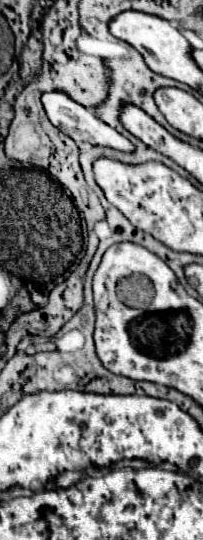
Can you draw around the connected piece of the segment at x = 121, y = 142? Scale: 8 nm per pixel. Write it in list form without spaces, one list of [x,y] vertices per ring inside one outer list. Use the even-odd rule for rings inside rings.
[[[43,92],[41,102],[45,106],[49,120],[67,136],[71,136],[77,144],[99,144],[127,152],[133,150],[131,142],[125,136],[121,136],[115,128],[99,120],[93,114],[93,110],[75,102],[67,92]]]

